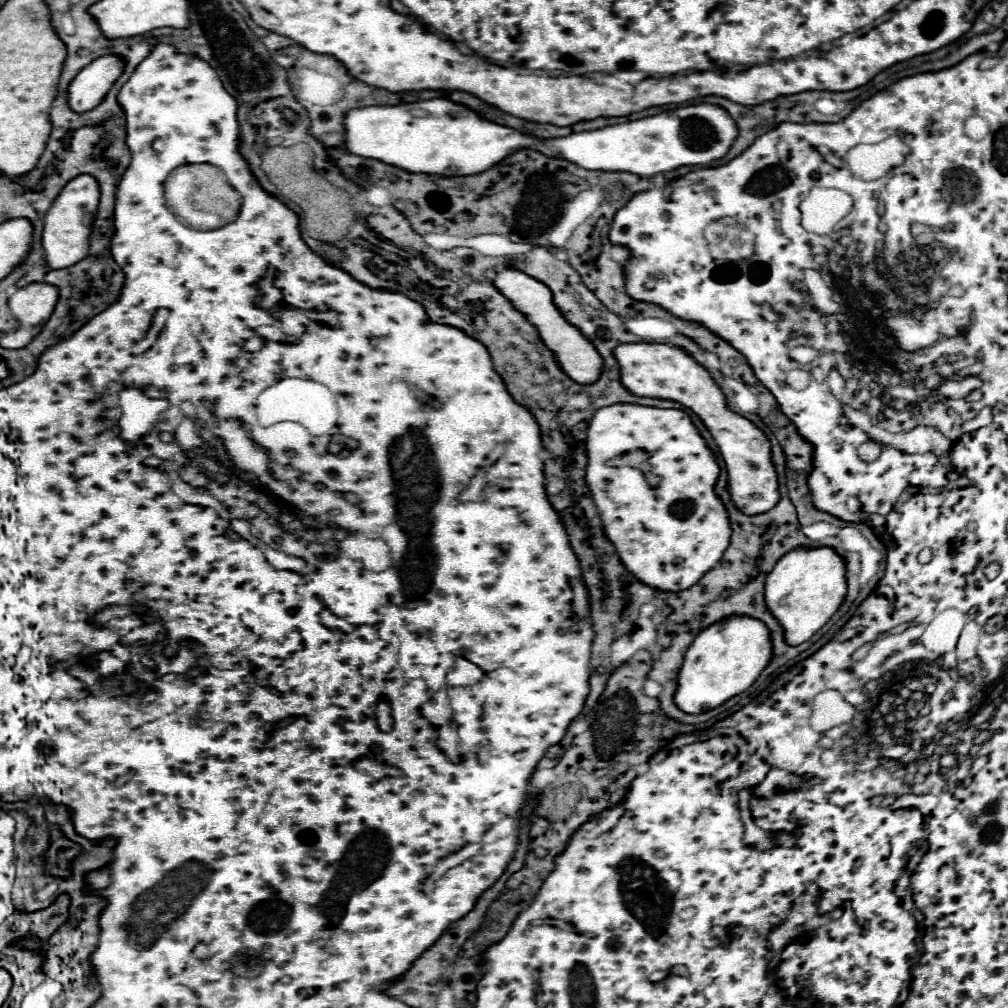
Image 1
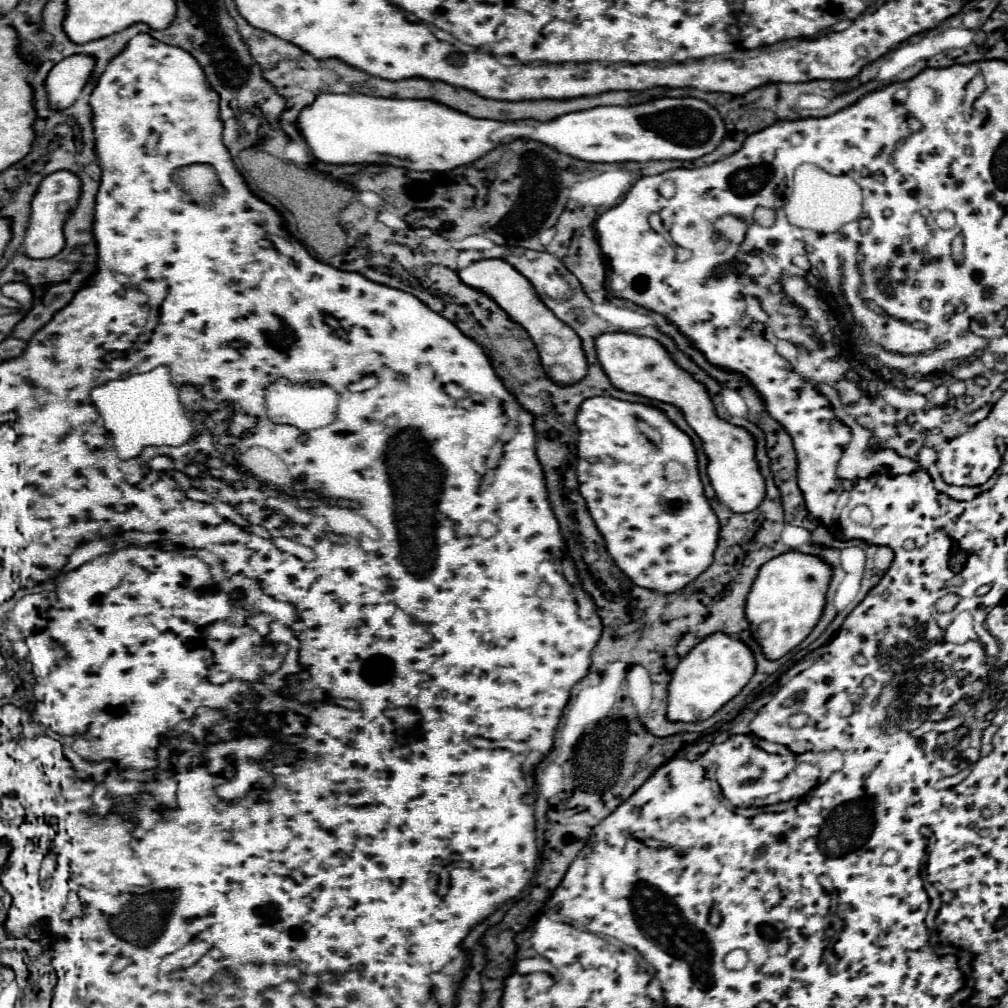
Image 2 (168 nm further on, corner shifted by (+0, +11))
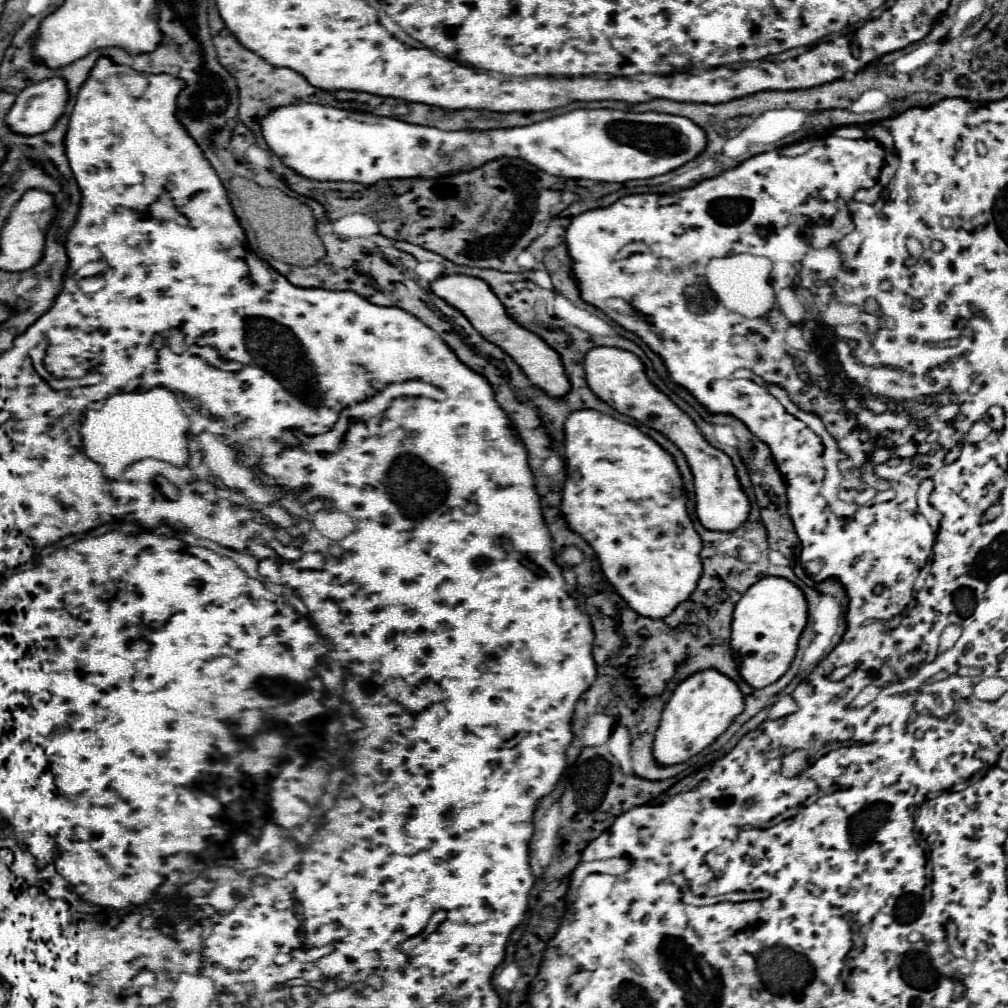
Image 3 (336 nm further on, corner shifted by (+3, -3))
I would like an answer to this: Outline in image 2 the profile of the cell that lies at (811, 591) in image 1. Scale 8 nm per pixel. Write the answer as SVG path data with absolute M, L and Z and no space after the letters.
M798 550L784 552L768 560L768 564L760 568L746 600L746 618L766 658L782 658L814 630L826 606L830 580L830 564L826 564L818 556L802 554Z

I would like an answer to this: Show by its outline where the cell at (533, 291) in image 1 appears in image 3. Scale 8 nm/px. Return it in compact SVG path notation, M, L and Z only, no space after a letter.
M455 274L455 276L441 276L441 278L433 280L429 284L429 288L431 288L431 292L435 296L445 300L449 306L457 308L487 342L491 342L491 344L499 346L501 350L505 350L515 360L515 364L523 370L523 374L531 380L531 384L539 386L543 392L547 392L551 396L563 396L569 390L569 380L565 376L559 354L551 346L547 346L537 334L533 334L527 328L515 324L505 314L503 304L493 294L493 290L487 286L485 280Z

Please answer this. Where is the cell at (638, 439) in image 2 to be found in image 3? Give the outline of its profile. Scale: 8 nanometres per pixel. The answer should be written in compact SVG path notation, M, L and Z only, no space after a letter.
M577 410L573 412L567 420L565 420L565 448L563 448L563 454L565 454L565 460L567 460L567 480L565 480L565 486L563 486L563 500L561 500L561 512L567 520L567 526L577 532L579 536L583 536L595 550L597 546L597 558L599 558L599 564L601 564L601 572L603 576L607 578L607 582L617 590L617 594L627 602L627 606L631 610L635 610L639 616L643 618L651 618L651 620L659 620L659 618L665 618L669 616L683 600L687 600L691 596L691 592L697 588L697 582L701 578L701 558L699 558L699 552L701 552L701 538L699 534L695 532L693 528L693 522L687 514L687 506L685 506L685 498L683 496L675 496L671 494L675 488L681 488L681 476L677 472L677 466L673 462L673 458L655 442L651 440L647 434L643 434L639 428L631 426L631 424L625 424L621 420L615 420L611 418L609 414L603 414L603 412L597 412L597 410Z

